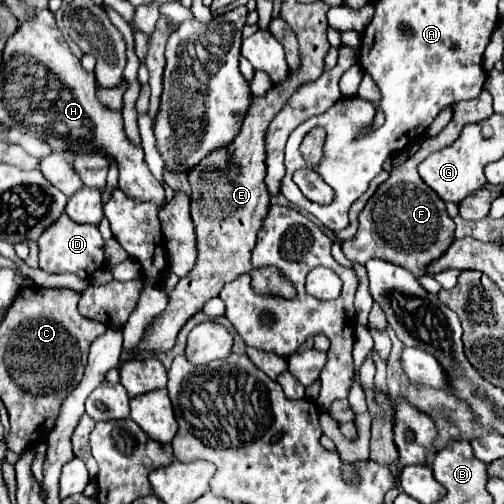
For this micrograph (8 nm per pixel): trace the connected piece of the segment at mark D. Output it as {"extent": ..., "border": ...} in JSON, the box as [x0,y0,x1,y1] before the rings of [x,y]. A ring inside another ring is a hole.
{"extent":[38,214,104,278],"border":[[[62,214],[40,238],[38,238],[38,248],[40,248],[40,268],[50,274],[60,274],[60,272],[72,272],[78,278],[88,278],[92,276],[94,270],[104,266],[104,240],[98,232],[98,226],[92,224],[78,224],[70,220],[66,214]]]}

